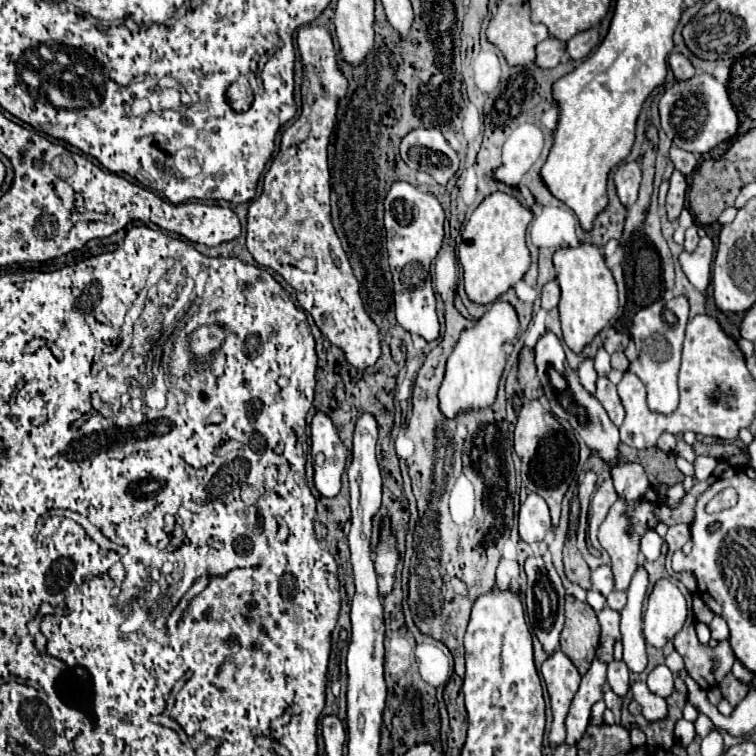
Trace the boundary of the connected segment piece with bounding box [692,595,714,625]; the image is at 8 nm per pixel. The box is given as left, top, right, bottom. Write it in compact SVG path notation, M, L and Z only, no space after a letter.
M692 595L692 599L694 599L694 615L698 617L698 621L702 621L702 623L710 623L712 621L712 617L714 617L714 613L706 607L706 603L698 597L698 595Z

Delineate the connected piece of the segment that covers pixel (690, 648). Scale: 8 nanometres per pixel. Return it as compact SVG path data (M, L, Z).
M690 615L682 627L682 631L674 637L674 649L684 657L688 675L702 687L718 687L726 673L732 669L736 661L728 640L721 641L715 648L704 647L696 639L694 631L694 615Z

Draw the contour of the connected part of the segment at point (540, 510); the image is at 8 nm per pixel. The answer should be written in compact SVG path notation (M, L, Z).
M530 493L522 503L518 515L520 537L526 543L536 543L542 541L550 529L552 529L552 521L550 521L550 511L546 501L540 495Z

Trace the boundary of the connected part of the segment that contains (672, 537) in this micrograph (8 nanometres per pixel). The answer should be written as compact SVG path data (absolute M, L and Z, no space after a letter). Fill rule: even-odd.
M672 525L666 533L666 543L668 543L668 555L666 557L672 557L672 553L680 547L686 545L686 541L690 539L690 527L688 525Z

